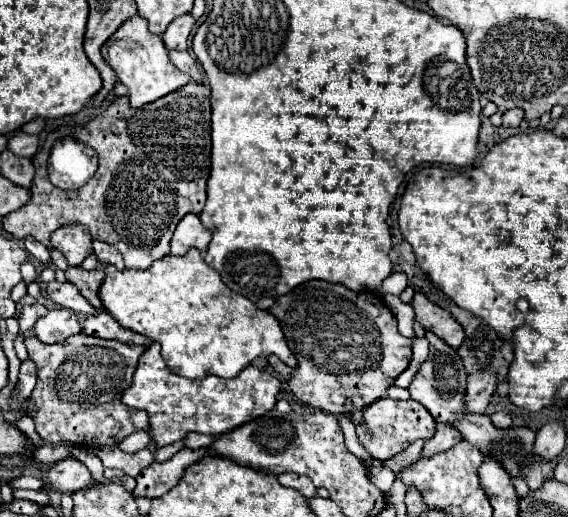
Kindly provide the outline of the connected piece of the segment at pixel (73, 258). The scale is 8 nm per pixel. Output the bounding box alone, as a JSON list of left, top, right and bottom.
[51,226,93,266]

